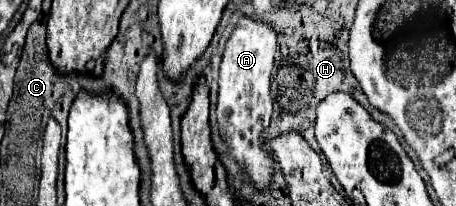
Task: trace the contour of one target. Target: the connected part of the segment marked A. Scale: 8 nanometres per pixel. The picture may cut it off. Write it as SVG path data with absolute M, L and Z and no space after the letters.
M243 16L231 38L227 40L225 54L219 70L219 100L217 100L217 122L221 132L231 146L235 158L245 164L247 172L255 180L255 184L265 190L271 178L273 160L267 156L261 144L261 134L271 122L273 98L271 98L271 72L275 66L275 50L277 50L279 32L263 20Z

